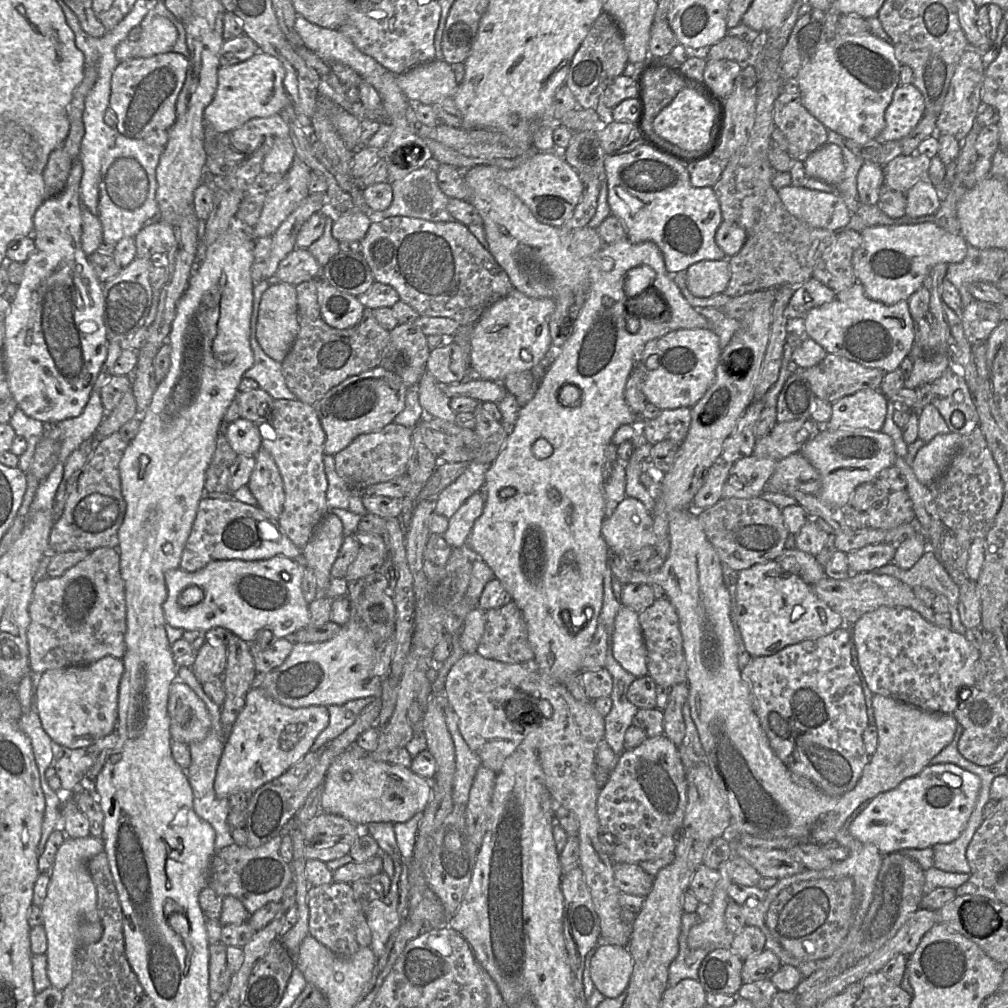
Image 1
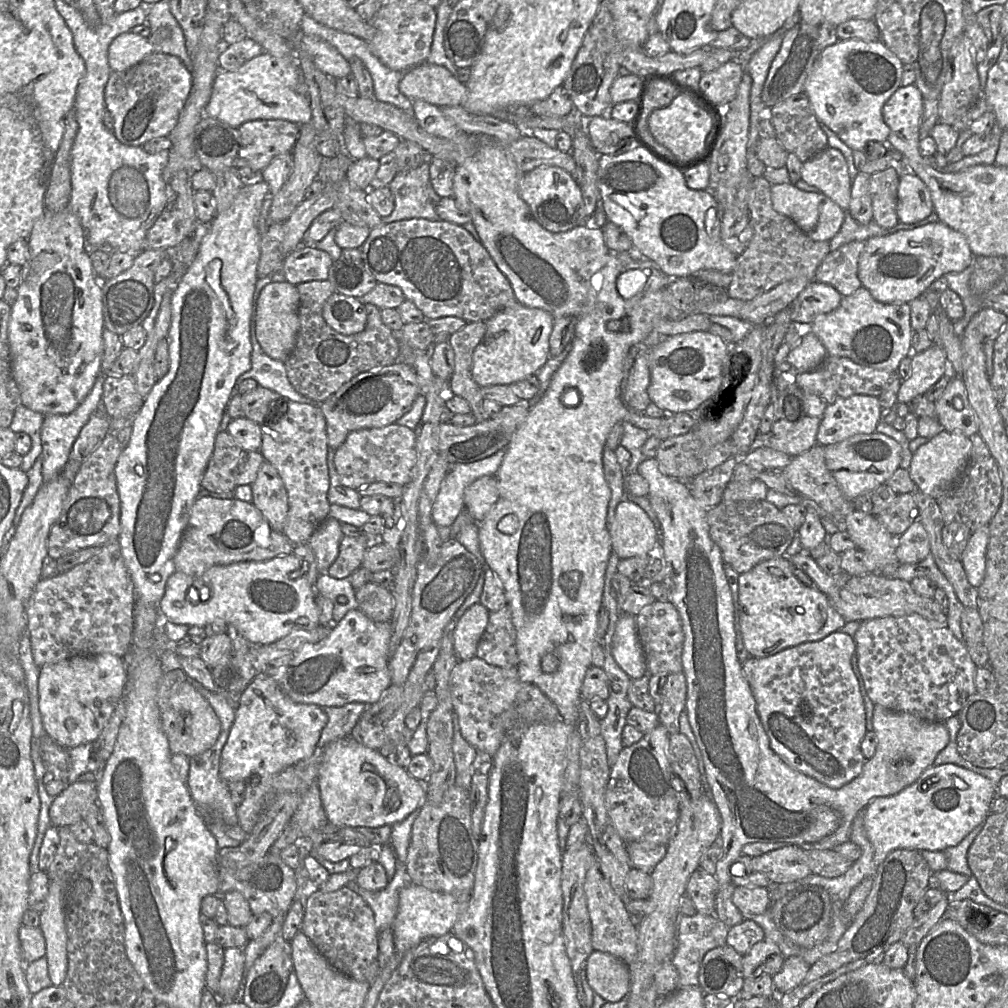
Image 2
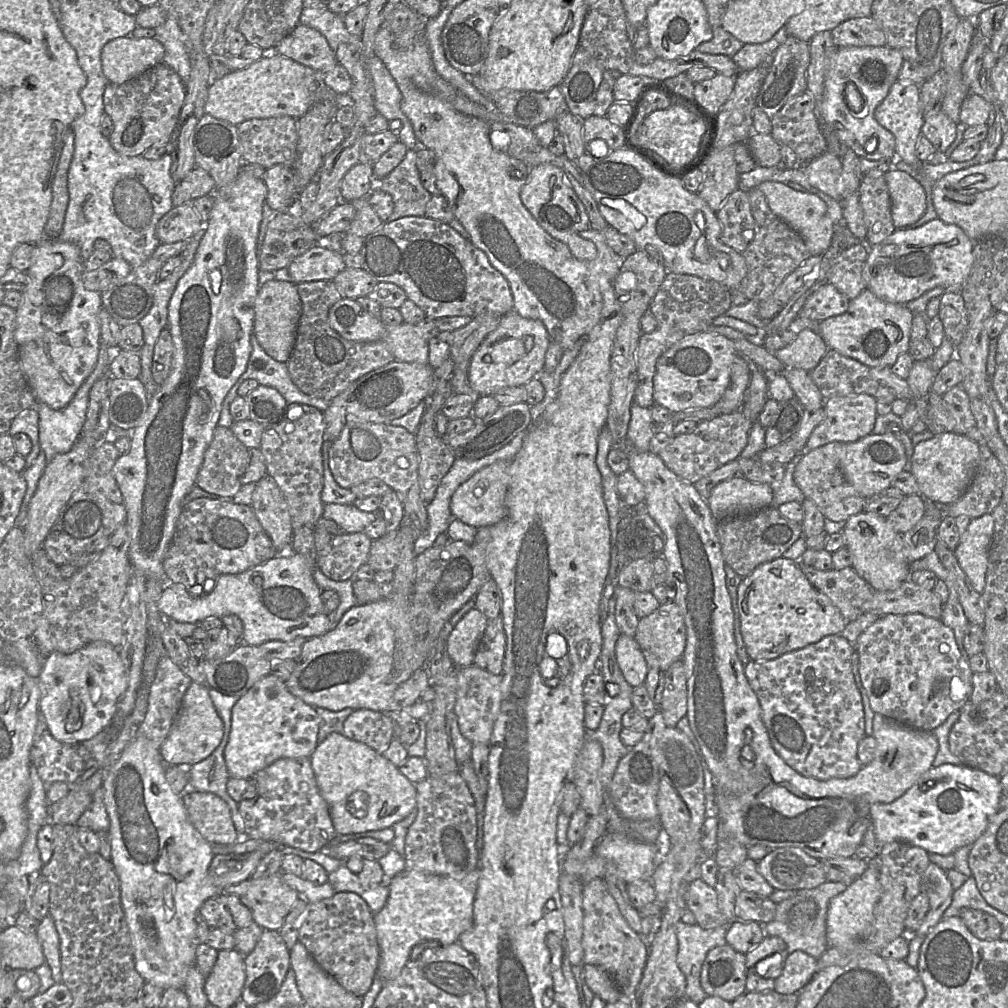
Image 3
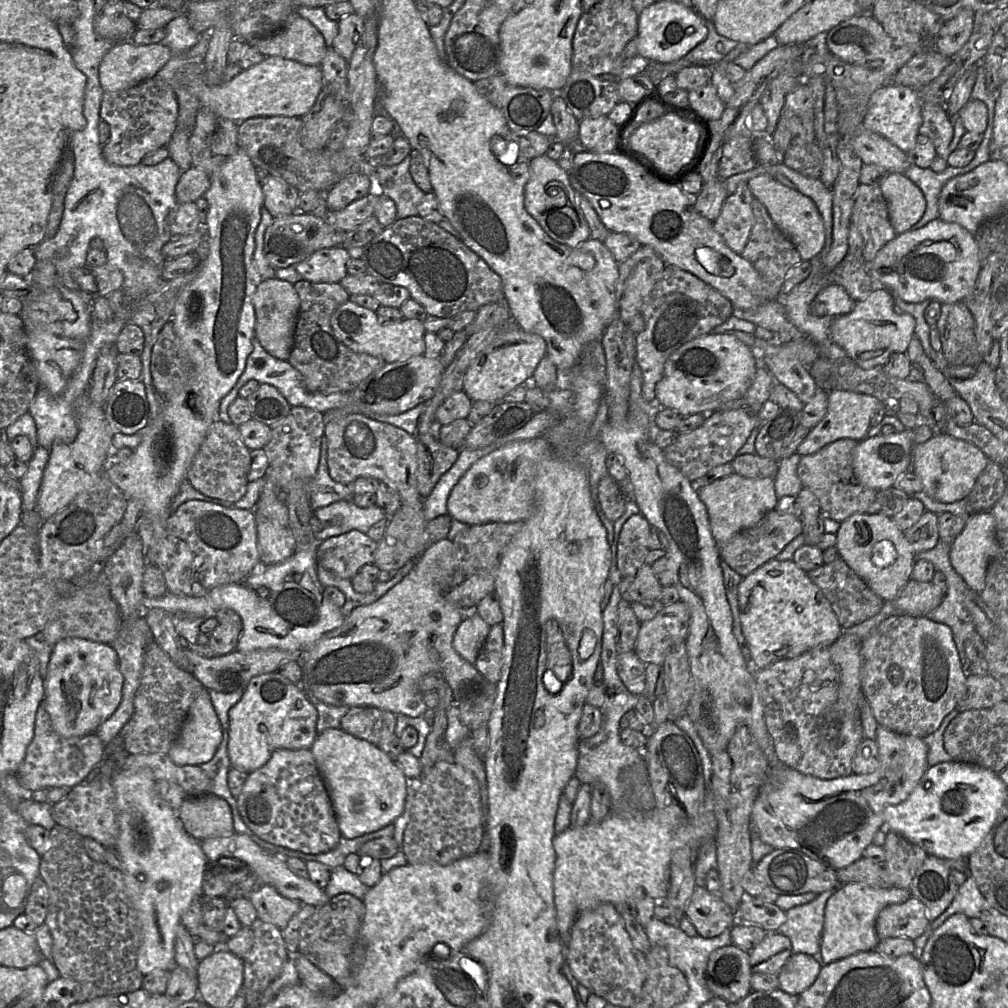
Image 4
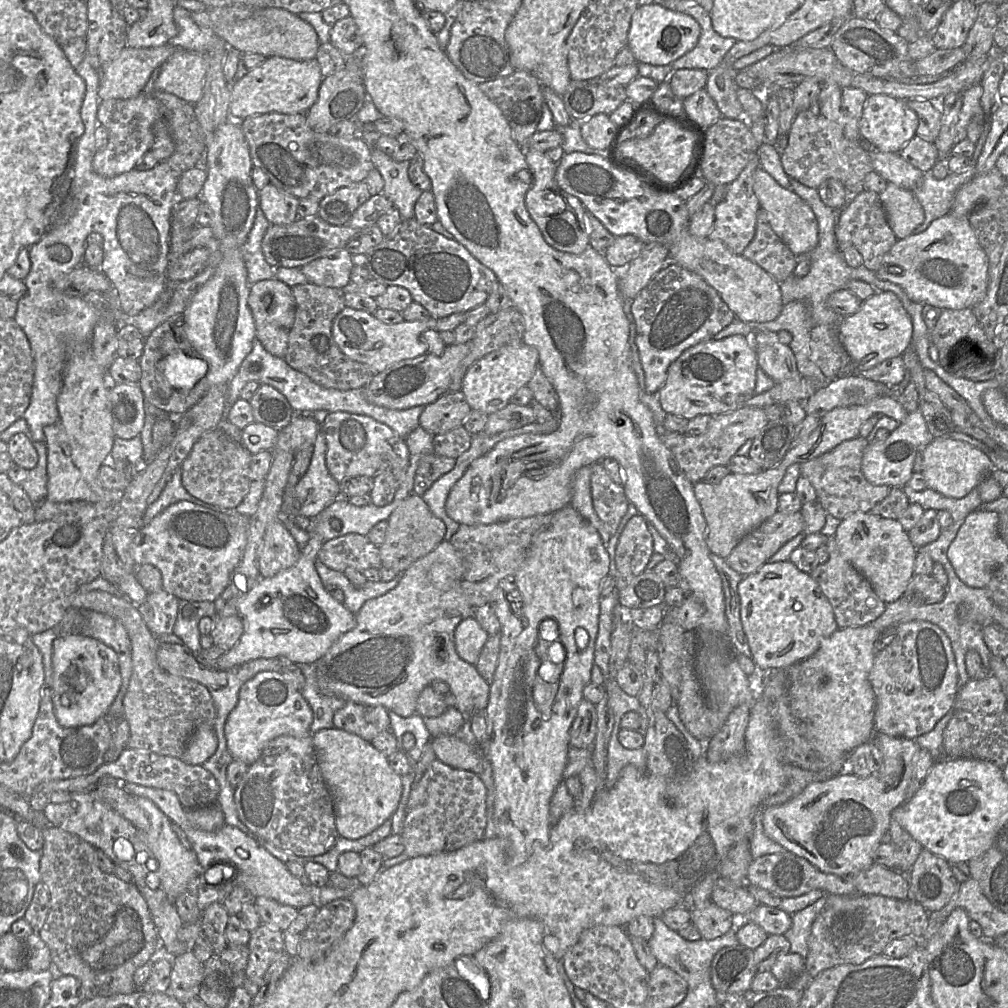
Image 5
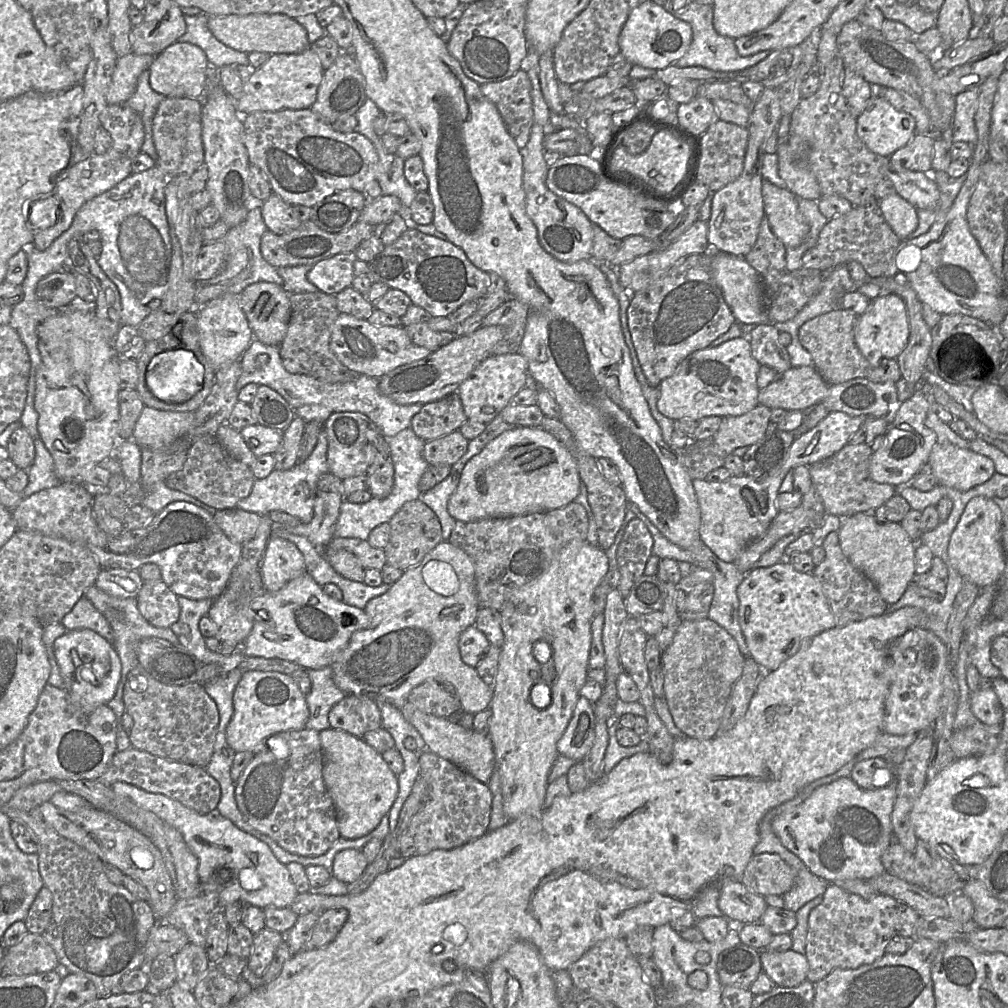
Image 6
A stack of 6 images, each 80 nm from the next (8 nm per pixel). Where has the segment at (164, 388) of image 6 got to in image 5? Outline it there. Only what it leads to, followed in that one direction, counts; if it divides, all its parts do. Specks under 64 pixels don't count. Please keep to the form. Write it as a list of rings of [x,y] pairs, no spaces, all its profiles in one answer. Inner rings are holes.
[[[177,351],[164,357],[158,365],[158,370],[174,388],[190,390],[206,376],[208,364],[197,355]]]

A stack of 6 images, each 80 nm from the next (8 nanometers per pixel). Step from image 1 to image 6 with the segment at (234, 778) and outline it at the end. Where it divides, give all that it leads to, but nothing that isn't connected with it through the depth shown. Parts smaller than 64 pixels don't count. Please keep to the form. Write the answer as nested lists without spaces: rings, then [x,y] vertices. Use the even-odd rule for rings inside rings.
[[[248,671],[244,673],[233,694],[233,707],[234,713],[226,728],[227,743],[235,753],[250,751],[254,752],[254,756],[264,748],[270,736],[304,729],[310,716],[306,696],[301,692],[297,682],[291,675],[280,672]]]

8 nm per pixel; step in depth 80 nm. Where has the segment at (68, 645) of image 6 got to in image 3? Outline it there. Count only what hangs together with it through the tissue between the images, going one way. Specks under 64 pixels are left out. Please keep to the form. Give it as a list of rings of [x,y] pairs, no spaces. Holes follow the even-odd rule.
[[[95,641],[70,654],[52,652],[43,657],[38,682],[41,690],[39,710],[52,736],[63,743],[81,744],[111,725],[118,699],[126,689],[127,677],[118,649],[105,641]]]

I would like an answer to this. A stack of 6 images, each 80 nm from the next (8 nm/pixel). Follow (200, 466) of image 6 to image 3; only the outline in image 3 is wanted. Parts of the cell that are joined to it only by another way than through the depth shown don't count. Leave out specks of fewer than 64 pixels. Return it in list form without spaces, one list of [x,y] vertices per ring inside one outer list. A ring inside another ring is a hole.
[[[218,425],[195,485],[208,493],[233,498],[242,486],[239,478],[247,462],[248,449],[230,428]]]

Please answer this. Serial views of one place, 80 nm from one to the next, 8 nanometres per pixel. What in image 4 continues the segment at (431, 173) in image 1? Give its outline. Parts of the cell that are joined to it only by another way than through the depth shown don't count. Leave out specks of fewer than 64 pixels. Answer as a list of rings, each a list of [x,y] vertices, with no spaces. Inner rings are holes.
[[[410,155],[407,156],[401,163],[394,166],[384,166],[377,163],[377,161],[374,161],[374,163],[376,165],[378,175],[379,191],[381,191],[381,195],[387,196],[394,201],[397,219],[418,216],[417,208],[425,193],[417,187],[409,172],[411,163]]]

